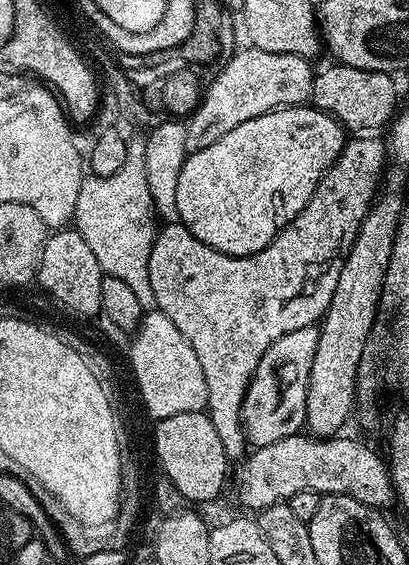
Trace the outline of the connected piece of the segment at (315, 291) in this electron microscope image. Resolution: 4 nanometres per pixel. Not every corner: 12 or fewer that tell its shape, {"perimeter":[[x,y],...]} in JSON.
{"perimeter":[[349,138],[253,255],[179,221],[150,249],[155,310],[206,373],[230,461],[270,345],[319,324],[390,156]]}

